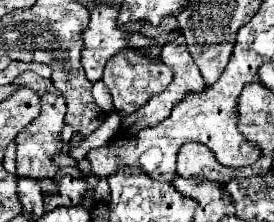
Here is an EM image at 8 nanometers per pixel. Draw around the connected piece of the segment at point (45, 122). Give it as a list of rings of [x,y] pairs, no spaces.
[[[48,92],[42,94],[42,112],[34,124],[26,126],[22,134],[16,138],[16,174],[30,176],[34,180],[38,178],[54,178],[60,170],[58,164],[52,162],[52,158],[62,150],[62,128],[64,128],[64,114],[66,114],[66,100],[60,94]]]

